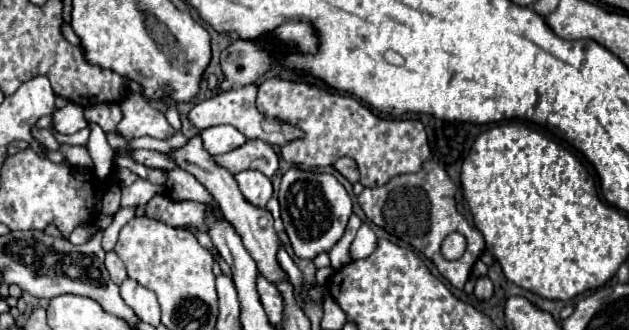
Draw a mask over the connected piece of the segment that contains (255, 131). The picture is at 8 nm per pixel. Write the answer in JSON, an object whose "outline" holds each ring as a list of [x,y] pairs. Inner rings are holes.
{"outline":[[[242,86],[242,88],[234,88],[234,90],[226,90],[206,102],[200,102],[196,104],[188,118],[192,120],[192,124],[198,128],[198,130],[206,130],[210,126],[218,126],[218,124],[230,124],[234,128],[238,128],[242,134],[246,134],[246,138],[260,138],[272,146],[284,146],[296,138],[300,138],[300,134],[304,134],[298,126],[292,126],[288,122],[282,122],[278,118],[268,118],[264,114],[258,112],[256,108],[256,86]]]}

